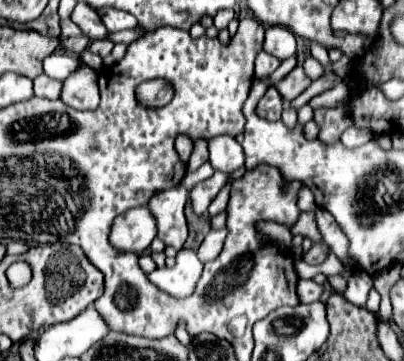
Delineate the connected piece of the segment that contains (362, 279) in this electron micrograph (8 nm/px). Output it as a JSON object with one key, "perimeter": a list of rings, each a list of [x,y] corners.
{"perimeter":[[[352,272],[348,276],[348,286],[342,294],[344,300],[348,300],[350,304],[356,304],[356,306],[364,306],[366,300],[368,300],[368,292],[372,290],[372,278],[366,276],[364,272]]]}

